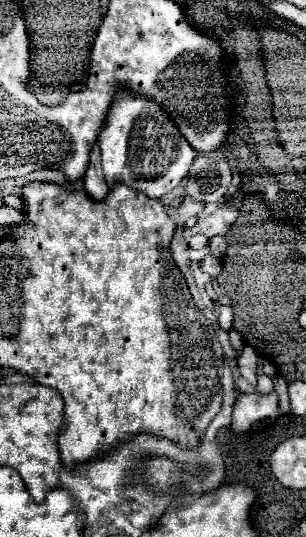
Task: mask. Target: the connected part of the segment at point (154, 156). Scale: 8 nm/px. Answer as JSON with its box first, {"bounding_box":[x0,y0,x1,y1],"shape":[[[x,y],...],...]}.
{"bounding_box":[97,88,195,200],"shape":[[[121,88],[117,96],[113,96],[97,142],[103,154],[107,184],[121,182],[157,200],[181,184],[195,160],[195,150],[169,118],[167,110],[129,88]]]}

